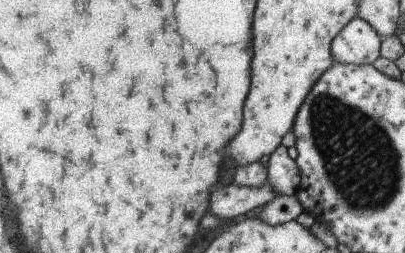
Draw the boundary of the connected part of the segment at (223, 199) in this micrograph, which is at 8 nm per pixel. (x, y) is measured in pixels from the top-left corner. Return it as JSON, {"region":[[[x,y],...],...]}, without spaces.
{"region":[[[267,182],[260,188],[244,188],[236,186],[234,183],[223,188],[213,190],[207,200],[207,210],[223,220],[230,220],[236,216],[241,216],[257,206],[263,207],[269,203],[275,194],[268,186]]]}

